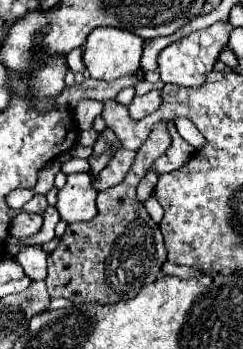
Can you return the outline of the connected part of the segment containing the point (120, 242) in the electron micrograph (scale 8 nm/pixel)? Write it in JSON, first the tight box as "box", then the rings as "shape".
{"box":[47,124,171,304],"shape":[[[157,124],[147,142],[137,150],[137,158],[125,180],[97,194],[97,216],[89,222],[69,224],[59,246],[47,258],[47,290],[51,298],[63,296],[73,304],[103,302],[113,304],[133,298],[143,284],[155,282],[167,258],[167,248],[159,226],[137,200],[137,186],[153,162],[171,146],[165,124]]]}

